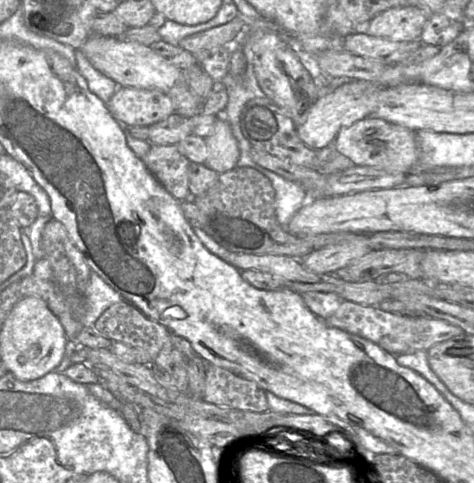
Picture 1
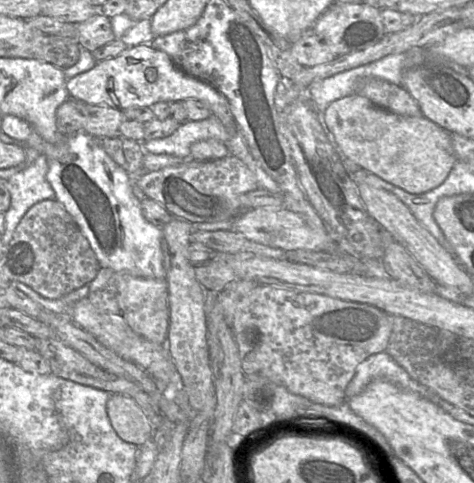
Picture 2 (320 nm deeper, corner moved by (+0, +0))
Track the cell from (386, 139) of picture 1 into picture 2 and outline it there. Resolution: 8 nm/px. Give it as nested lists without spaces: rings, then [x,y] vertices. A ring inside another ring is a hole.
[[[356,93],[329,104],[323,111],[323,118],[349,160],[411,194],[438,187],[457,161],[450,132],[425,116],[395,114]]]

